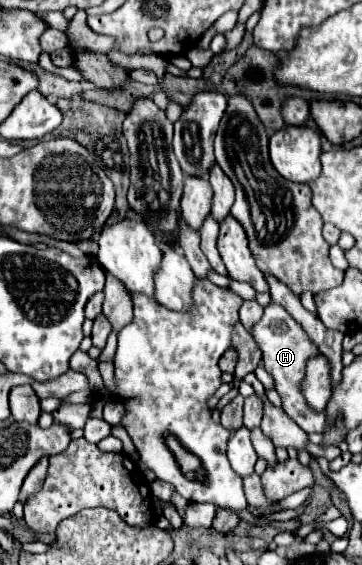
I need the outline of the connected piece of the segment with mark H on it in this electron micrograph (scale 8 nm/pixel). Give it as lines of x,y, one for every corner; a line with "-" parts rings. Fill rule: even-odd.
274,302
264,308
264,316
254,326
252,336
258,342
258,346
262,348
262,364
266,368
266,372
274,378
274,388
282,398
282,410
308,434
326,432
326,428
328,428
326,410
316,412
314,408
308,406
306,398
302,396
306,364
310,358
316,358
320,354
318,346
308,338
308,334
302,330
302,326
298,326
298,322
294,322
294,318
290,318
290,314
286,314
286,310
282,310
282,306
278,306

